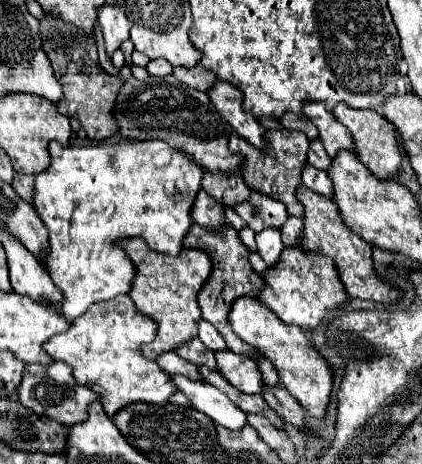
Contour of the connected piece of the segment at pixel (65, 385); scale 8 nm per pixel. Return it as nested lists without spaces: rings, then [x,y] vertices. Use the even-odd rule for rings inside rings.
[[[52,362],[50,366],[26,364],[22,382],[16,388],[16,396],[20,404],[34,410],[38,416],[48,416],[64,426],[82,422],[86,418],[86,406],[96,398],[88,388],[80,388],[80,384],[72,380],[72,368],[68,368],[64,362]]]

